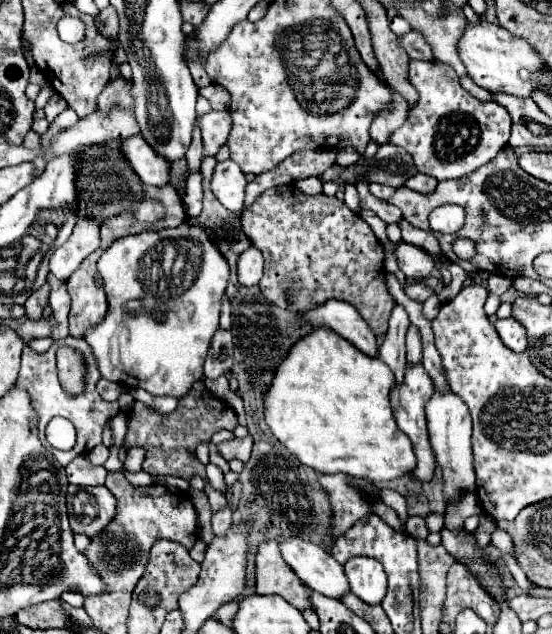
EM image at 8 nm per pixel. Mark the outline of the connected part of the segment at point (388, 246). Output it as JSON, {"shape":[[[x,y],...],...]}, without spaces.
{"shape":[[[386,240],[383,243],[385,249],[384,270],[389,273],[393,273],[399,280],[402,288],[405,288],[406,277],[399,269],[396,257],[394,255],[395,244],[390,240]]]}

